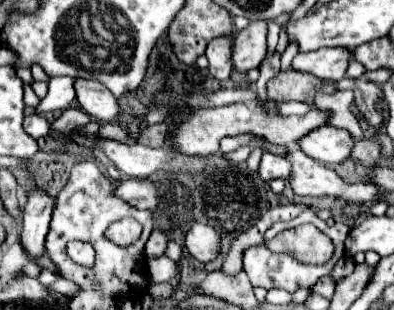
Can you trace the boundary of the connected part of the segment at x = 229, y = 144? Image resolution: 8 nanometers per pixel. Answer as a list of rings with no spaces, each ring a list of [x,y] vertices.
[[[242,134],[238,136],[228,136],[220,141],[219,151],[221,153],[228,153],[234,151],[241,146],[245,146],[250,143],[250,141],[255,139],[254,134]]]

